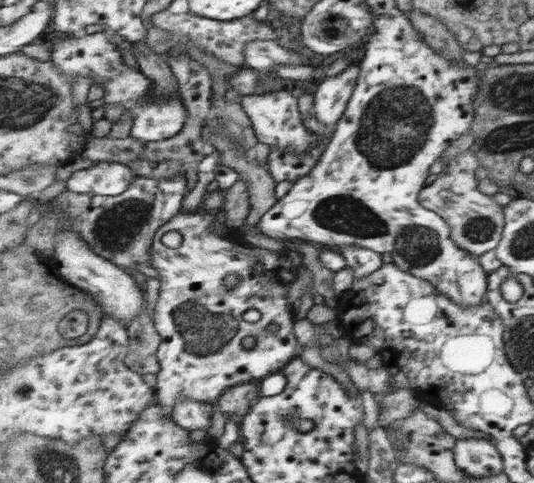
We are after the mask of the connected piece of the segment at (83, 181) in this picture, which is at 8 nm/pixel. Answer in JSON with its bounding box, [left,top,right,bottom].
[65,161,139,196]

